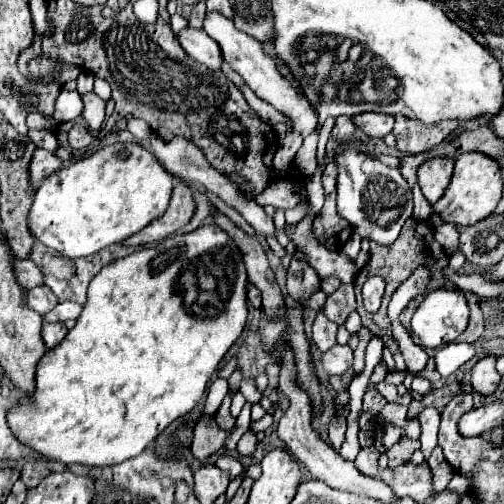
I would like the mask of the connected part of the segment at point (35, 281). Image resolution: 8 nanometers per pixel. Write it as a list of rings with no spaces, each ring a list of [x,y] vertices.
[[[15,259],[15,273],[17,273],[17,281],[25,289],[43,285],[43,273],[41,273],[41,269],[31,259],[25,259],[25,261]]]

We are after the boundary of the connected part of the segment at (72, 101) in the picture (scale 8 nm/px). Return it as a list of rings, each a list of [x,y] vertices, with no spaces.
[[[61,89],[57,103],[55,103],[55,111],[53,111],[53,119],[59,123],[65,121],[73,121],[83,113],[83,101],[81,95],[77,91],[67,91]]]

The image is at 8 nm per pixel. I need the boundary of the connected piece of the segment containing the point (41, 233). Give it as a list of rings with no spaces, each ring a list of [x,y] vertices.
[[[113,143],[49,175],[33,197],[27,227],[35,239],[63,257],[87,257],[103,247],[121,243],[163,215],[171,189],[171,175],[145,147]]]

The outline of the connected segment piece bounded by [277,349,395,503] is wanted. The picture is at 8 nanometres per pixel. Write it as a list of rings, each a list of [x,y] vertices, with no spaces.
[[[291,349],[281,351],[281,375],[279,375],[279,391],[289,399],[289,409],[285,411],[285,415],[281,417],[281,421],[277,423],[277,435],[281,441],[285,441],[285,445],[291,449],[291,453],[309,469],[309,473],[315,479],[325,481],[329,487],[333,489],[343,489],[349,493],[357,493],[357,495],[367,495],[373,497],[377,501],[383,503],[391,503],[395,501],[393,491],[379,479],[371,479],[363,473],[359,473],[359,469],[355,467],[353,461],[345,461],[337,451],[333,451],[311,427],[311,405],[309,399],[305,395],[305,391],[301,391],[295,385],[295,365],[293,365],[293,353]]]

